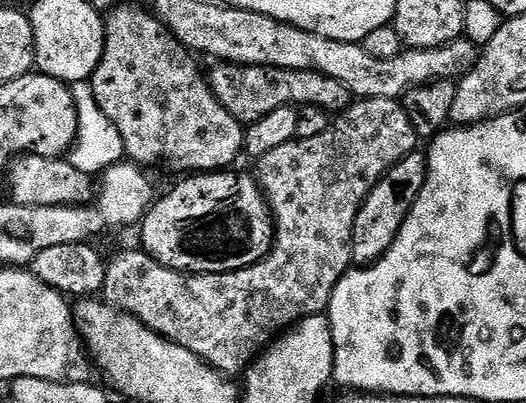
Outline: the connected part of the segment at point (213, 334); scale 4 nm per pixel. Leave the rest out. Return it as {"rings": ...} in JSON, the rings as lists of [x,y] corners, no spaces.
{"rings":[[[381,97],[353,100],[352,104],[333,120],[332,125],[326,127],[326,131],[322,131],[322,135],[314,135],[314,139],[297,139],[290,143],[282,143],[282,147],[274,147],[274,151],[270,151],[266,156],[255,162],[256,170],[254,170],[254,173],[260,182],[260,188],[263,189],[265,197],[268,198],[268,207],[272,210],[276,226],[276,236],[272,249],[261,261],[233,273],[180,273],[177,269],[165,269],[148,253],[143,251],[135,253],[134,250],[128,249],[125,253],[118,254],[113,261],[107,262],[108,270],[102,290],[103,296],[117,309],[122,309],[124,312],[137,317],[142,323],[146,323],[146,327],[150,327],[158,335],[194,351],[194,355],[198,355],[207,365],[213,365],[221,373],[236,375],[239,369],[241,371],[247,370],[252,362],[260,356],[261,352],[272,344],[277,335],[283,334],[297,321],[303,321],[306,317],[321,316],[327,310],[330,299],[334,295],[334,287],[354,265],[352,236],[354,235],[354,223],[358,219],[358,211],[364,206],[364,201],[370,195],[370,191],[380,182],[382,175],[386,175],[386,171],[390,171],[390,167],[394,167],[402,159],[406,159],[406,155],[417,152],[418,145],[416,144],[418,144],[416,129],[410,123],[403,104],[399,100],[382,99]]]}

